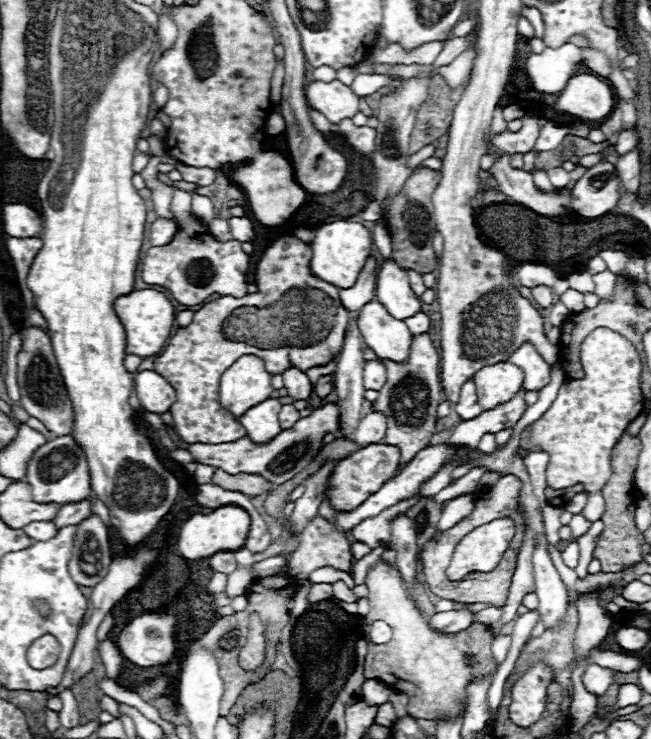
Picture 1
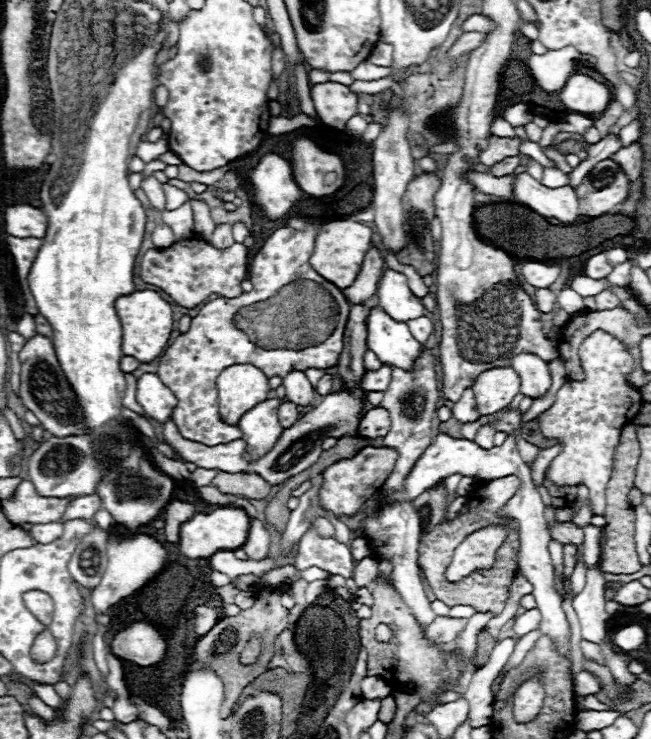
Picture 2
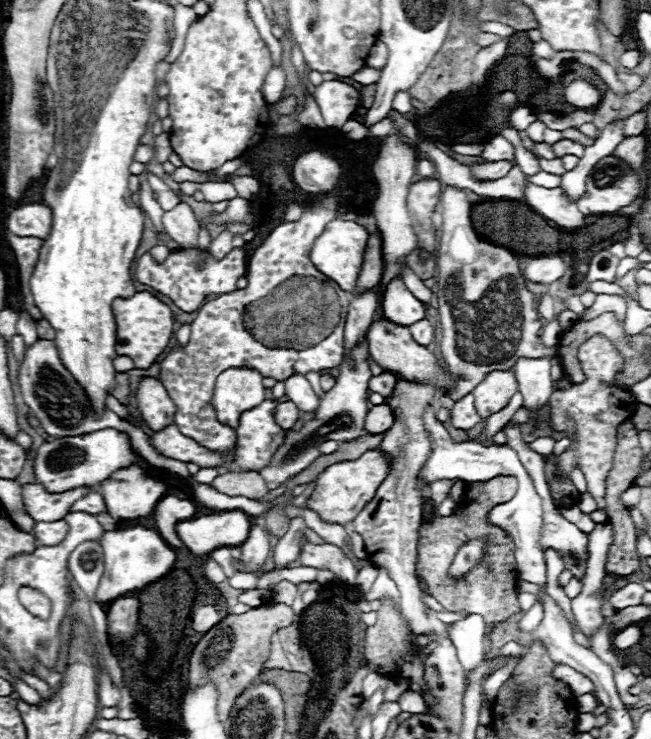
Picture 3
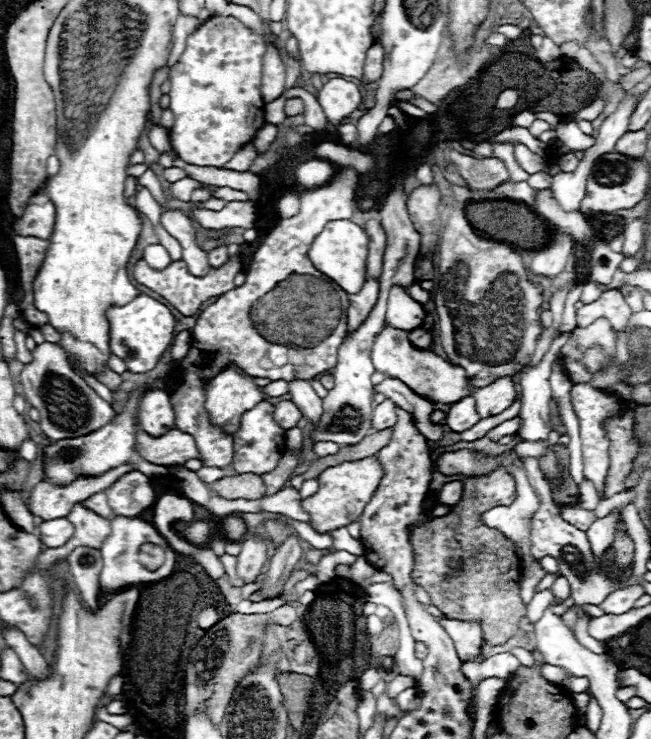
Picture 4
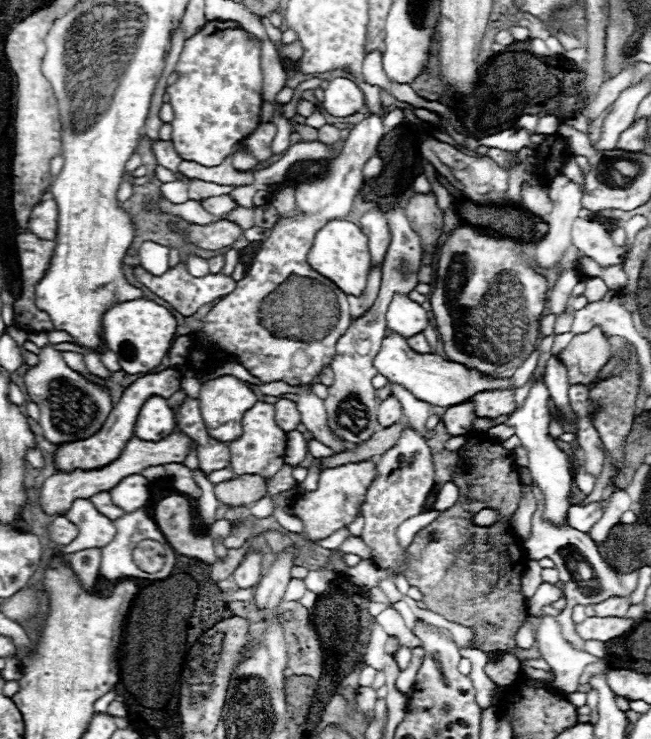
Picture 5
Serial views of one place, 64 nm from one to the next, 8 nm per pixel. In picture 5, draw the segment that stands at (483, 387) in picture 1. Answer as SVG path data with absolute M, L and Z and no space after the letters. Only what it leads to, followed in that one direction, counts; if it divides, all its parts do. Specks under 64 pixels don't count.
M488 390L472 396L474 412L480 418L498 418L502 414L516 412L514 390Z

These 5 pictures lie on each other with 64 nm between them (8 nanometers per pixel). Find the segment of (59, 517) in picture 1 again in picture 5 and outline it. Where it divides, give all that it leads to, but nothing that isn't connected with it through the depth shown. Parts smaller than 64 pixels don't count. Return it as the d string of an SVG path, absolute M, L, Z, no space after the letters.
M108 492L94 494L90 500L92 500L92 504L94 504L104 516L110 516L110 520L118 520L118 516L124 516L124 514L126 514L122 508L118 508L118 506L112 502L112 498L110 498Z

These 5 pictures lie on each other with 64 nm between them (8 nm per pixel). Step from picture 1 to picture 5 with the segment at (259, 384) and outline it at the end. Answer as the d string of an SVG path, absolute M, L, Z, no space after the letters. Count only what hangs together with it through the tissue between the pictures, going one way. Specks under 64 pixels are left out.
M220 376L202 384L198 400L200 400L200 412L202 412L208 434L218 442L230 444L242 434L242 416L246 410L250 410L258 402L258 396L256 392L252 392L252 388L246 382L234 376Z

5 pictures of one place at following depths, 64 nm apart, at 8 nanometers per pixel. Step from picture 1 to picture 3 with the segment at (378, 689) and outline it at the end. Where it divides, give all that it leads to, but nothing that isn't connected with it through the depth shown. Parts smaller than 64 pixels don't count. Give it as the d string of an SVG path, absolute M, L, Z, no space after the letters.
M368 672L368 676L366 676L364 682L362 682L362 696L368 698L368 696L372 696L378 688L384 690L386 684L388 684L388 678L386 678L386 676L382 676L382 674L378 674L378 672Z

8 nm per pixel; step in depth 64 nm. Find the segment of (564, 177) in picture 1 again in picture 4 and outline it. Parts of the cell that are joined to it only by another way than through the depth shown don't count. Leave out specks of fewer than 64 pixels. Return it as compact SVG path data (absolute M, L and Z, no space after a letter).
M536 172L536 174L530 174L530 178L526 180L532 188L538 188L538 190L544 190L552 184L552 176L546 174L546 172Z

